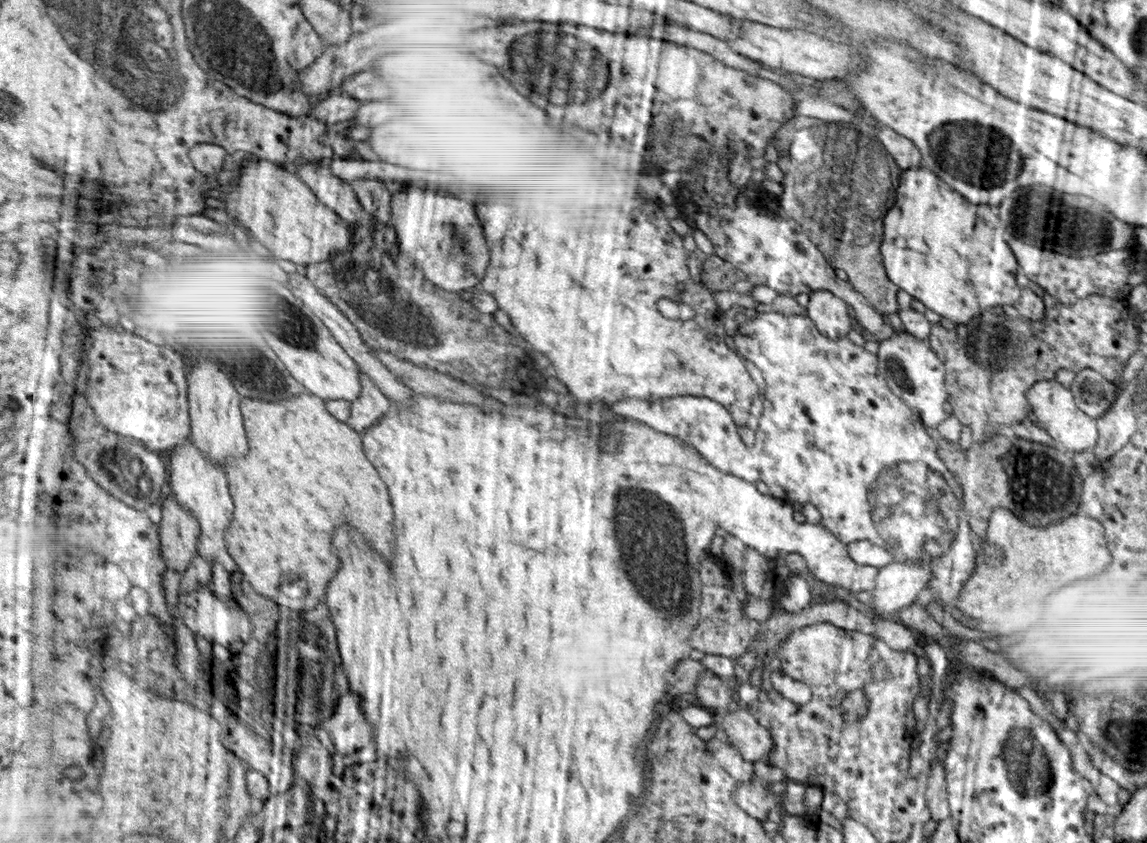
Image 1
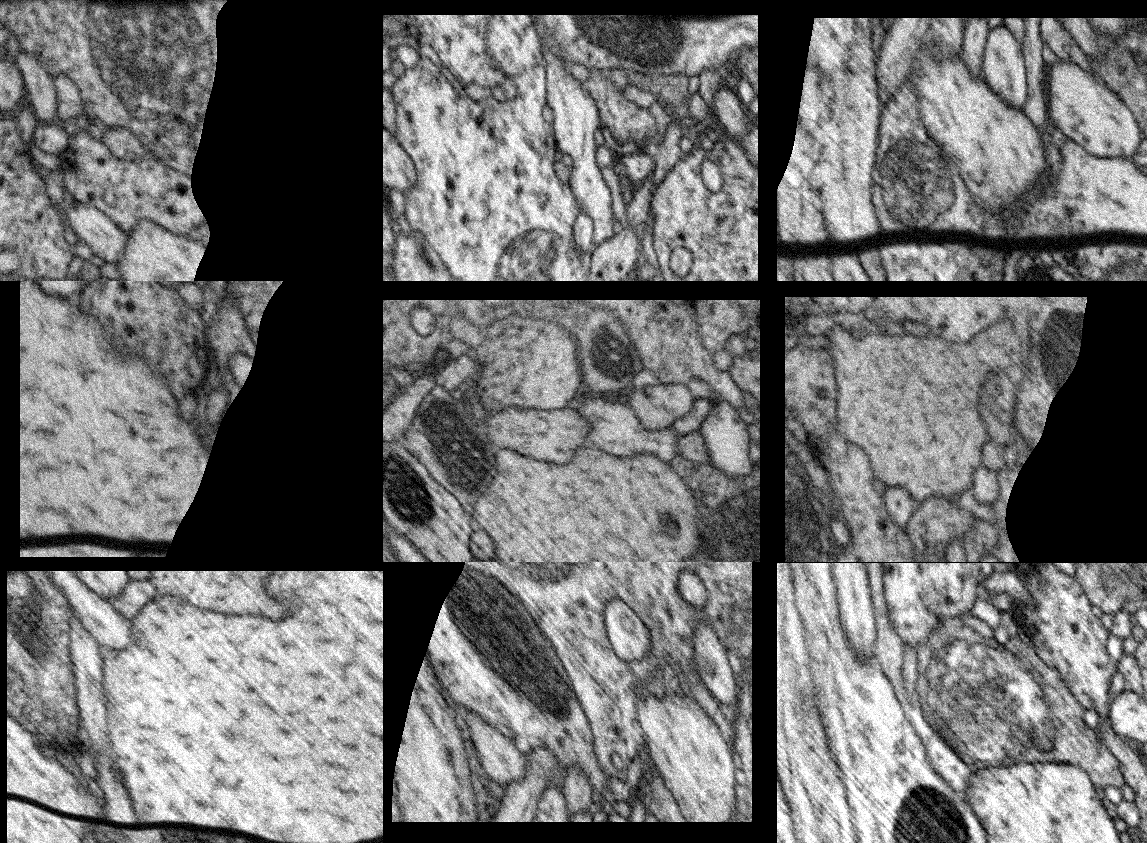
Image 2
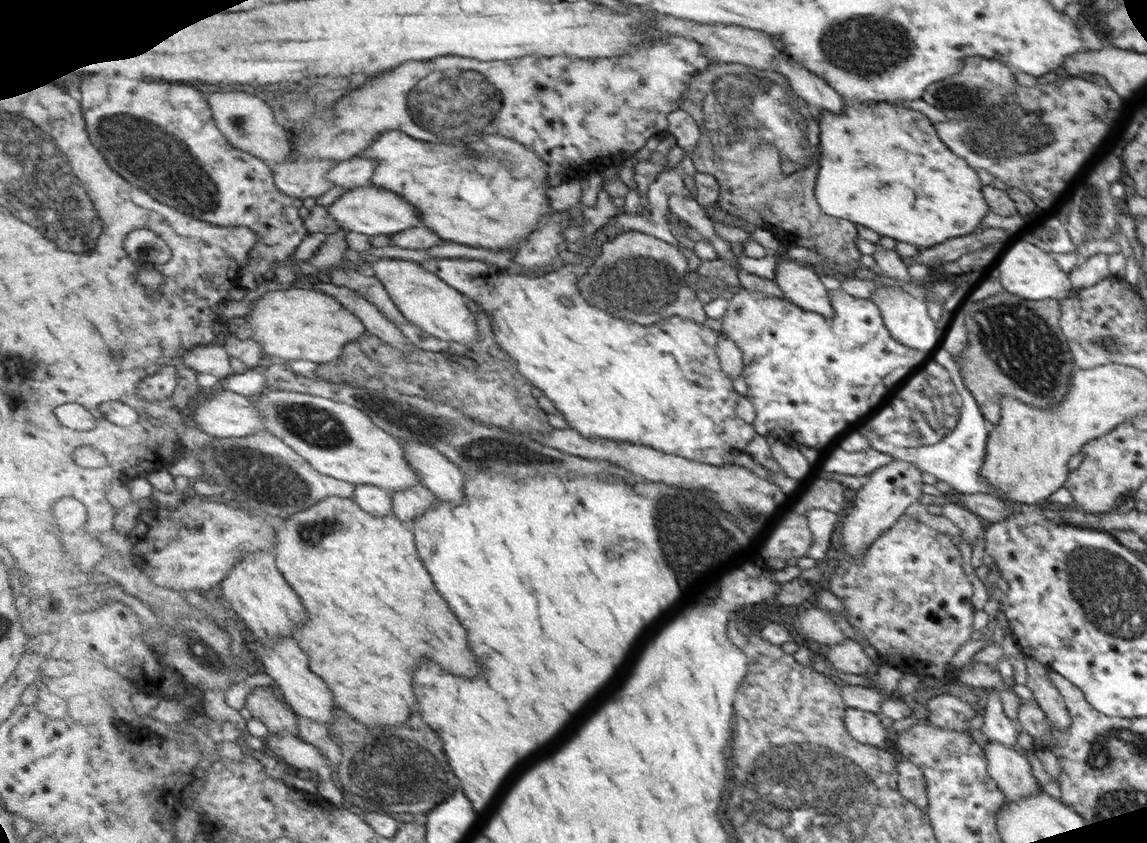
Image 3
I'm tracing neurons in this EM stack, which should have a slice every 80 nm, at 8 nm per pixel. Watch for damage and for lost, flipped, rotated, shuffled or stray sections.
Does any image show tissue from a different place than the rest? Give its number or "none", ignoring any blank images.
none

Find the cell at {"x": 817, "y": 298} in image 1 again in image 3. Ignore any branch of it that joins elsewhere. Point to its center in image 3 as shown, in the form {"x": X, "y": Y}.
{"x": 800, "y": 284}

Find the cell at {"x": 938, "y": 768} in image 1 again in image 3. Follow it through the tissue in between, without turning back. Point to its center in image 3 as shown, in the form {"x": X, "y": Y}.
{"x": 1047, "y": 698}

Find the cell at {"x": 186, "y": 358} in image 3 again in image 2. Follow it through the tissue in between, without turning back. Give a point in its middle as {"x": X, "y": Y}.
{"x": 712, "y": 664}

